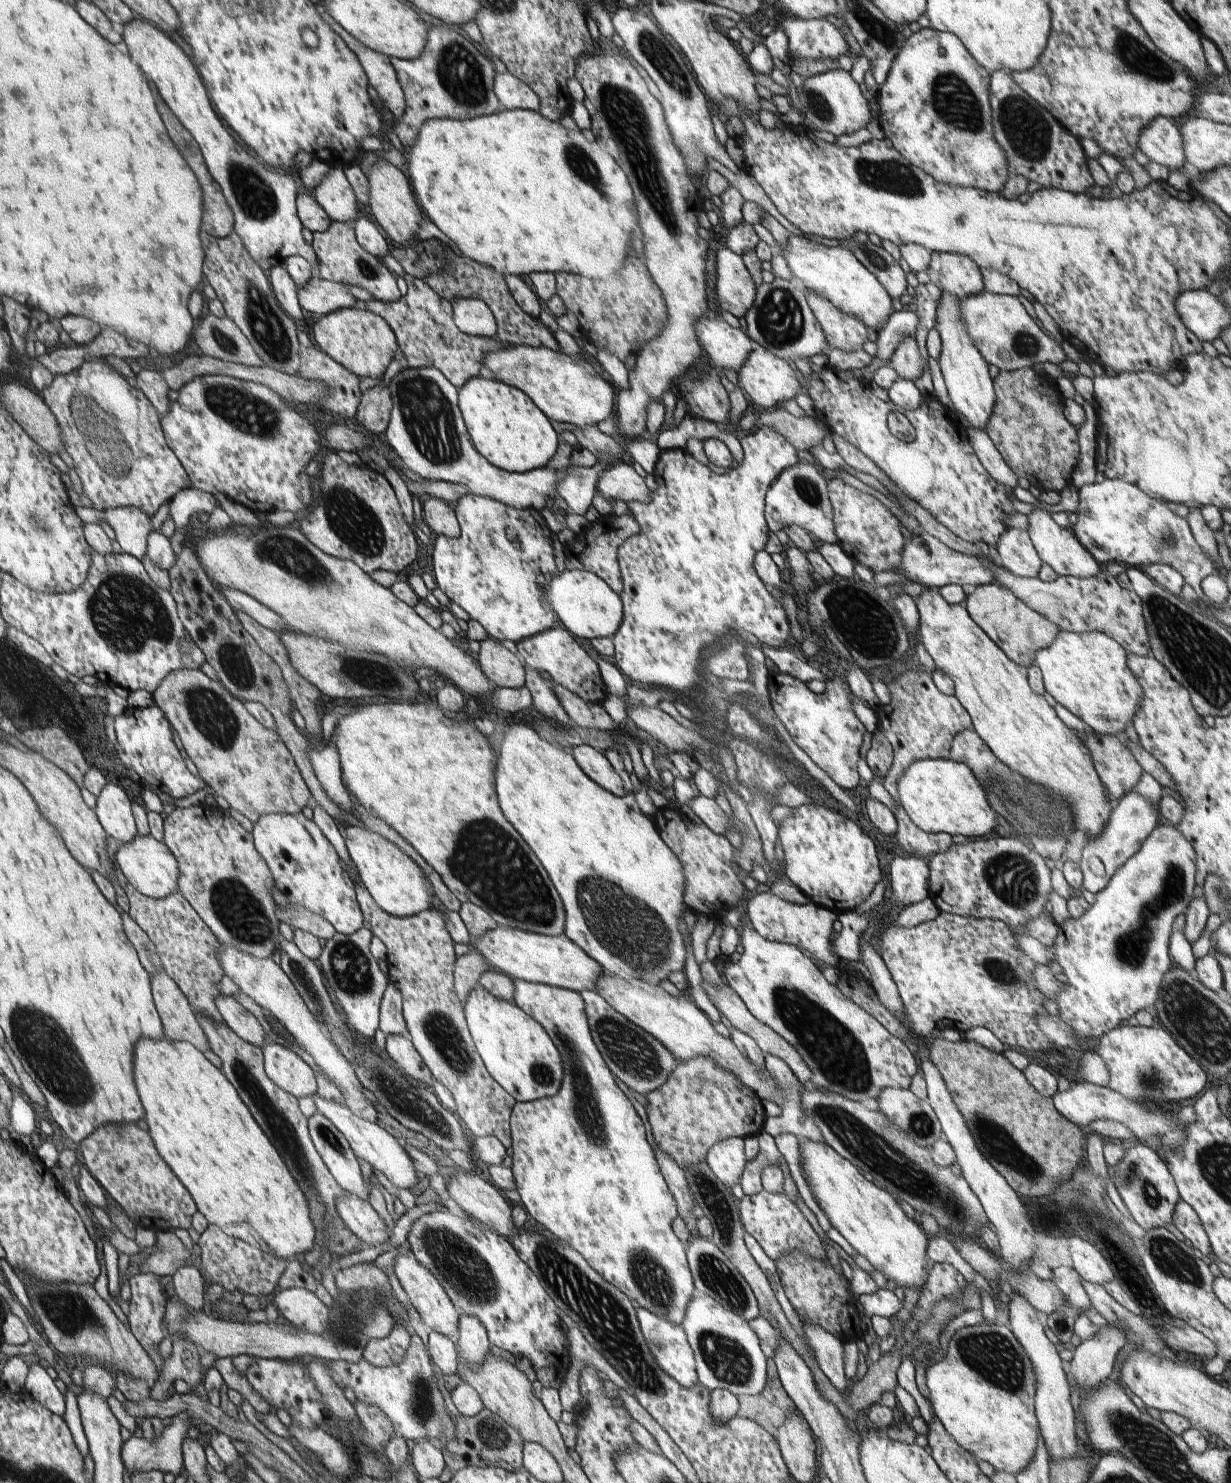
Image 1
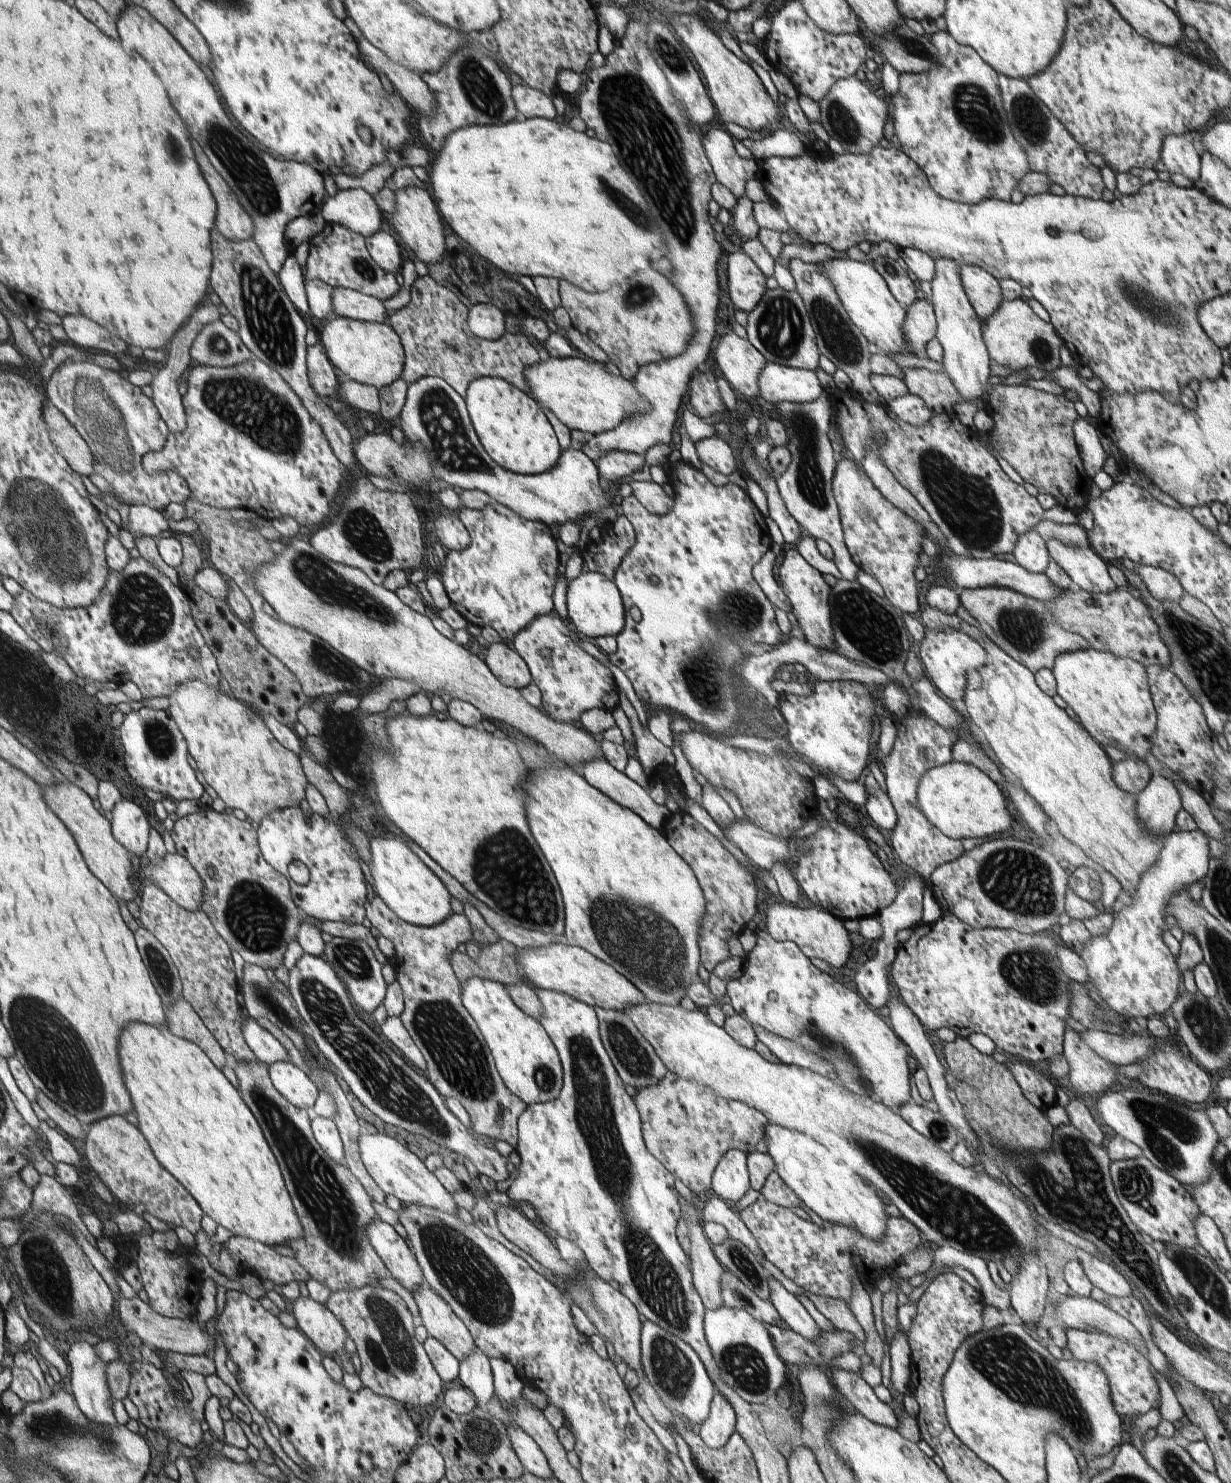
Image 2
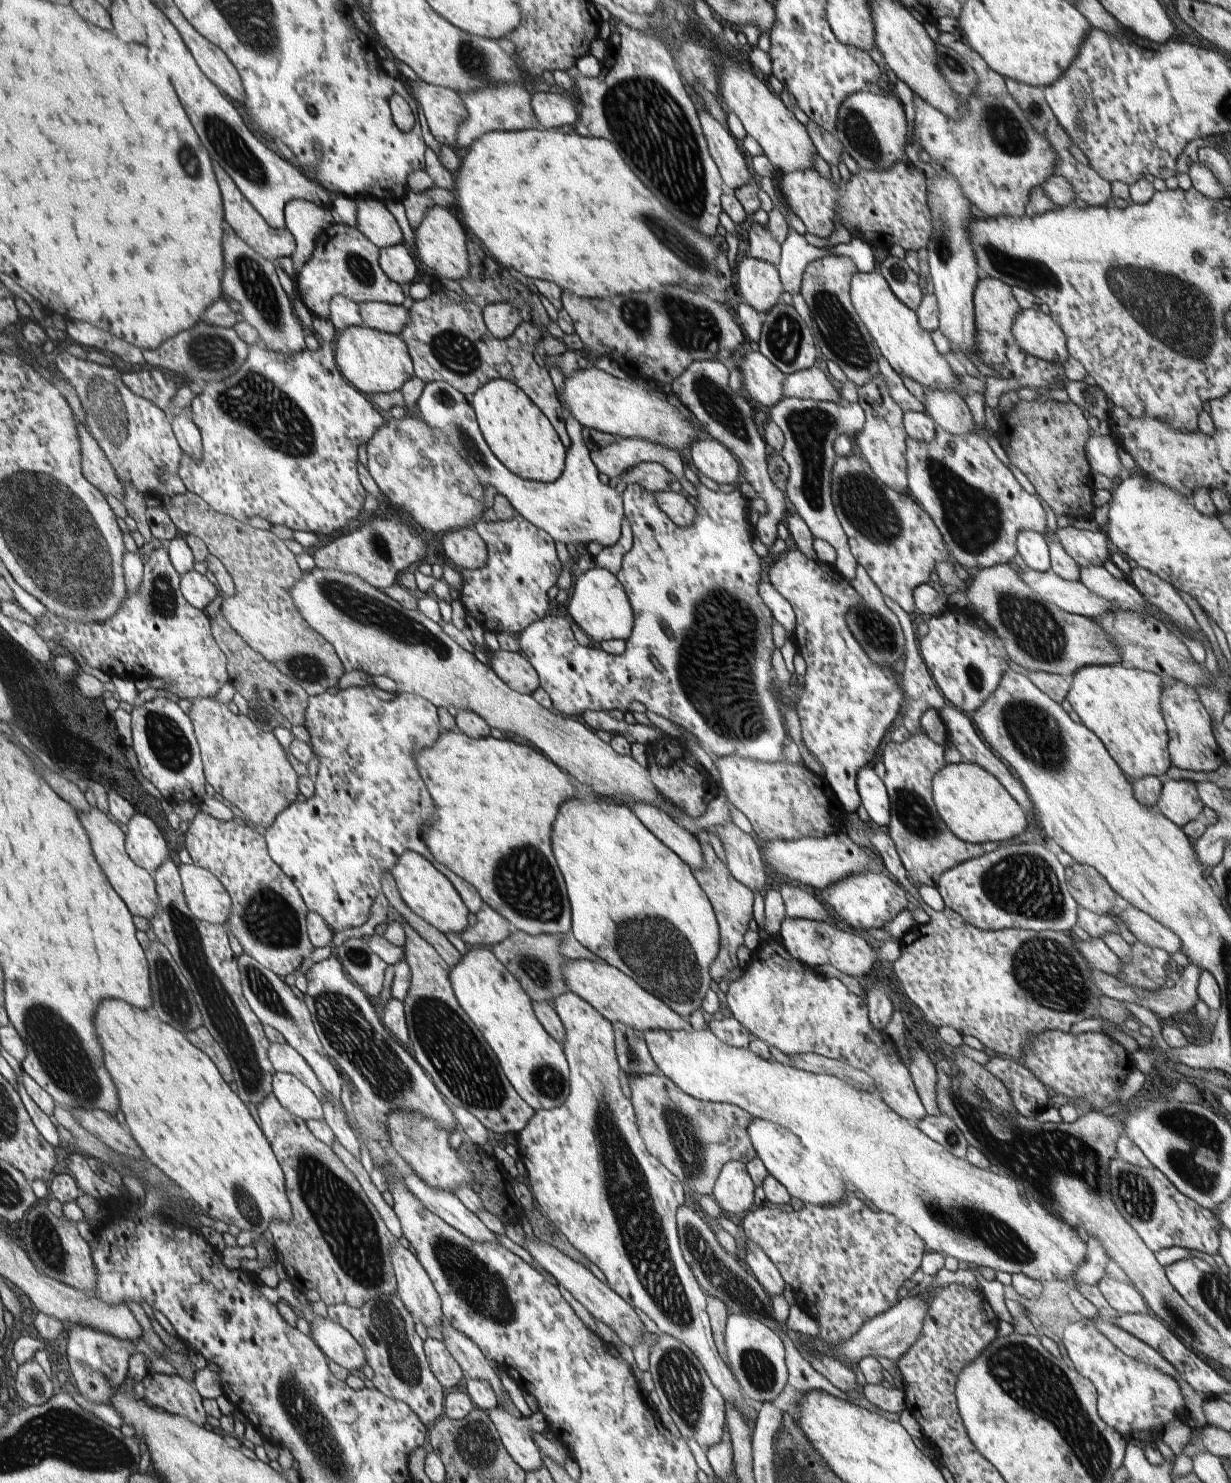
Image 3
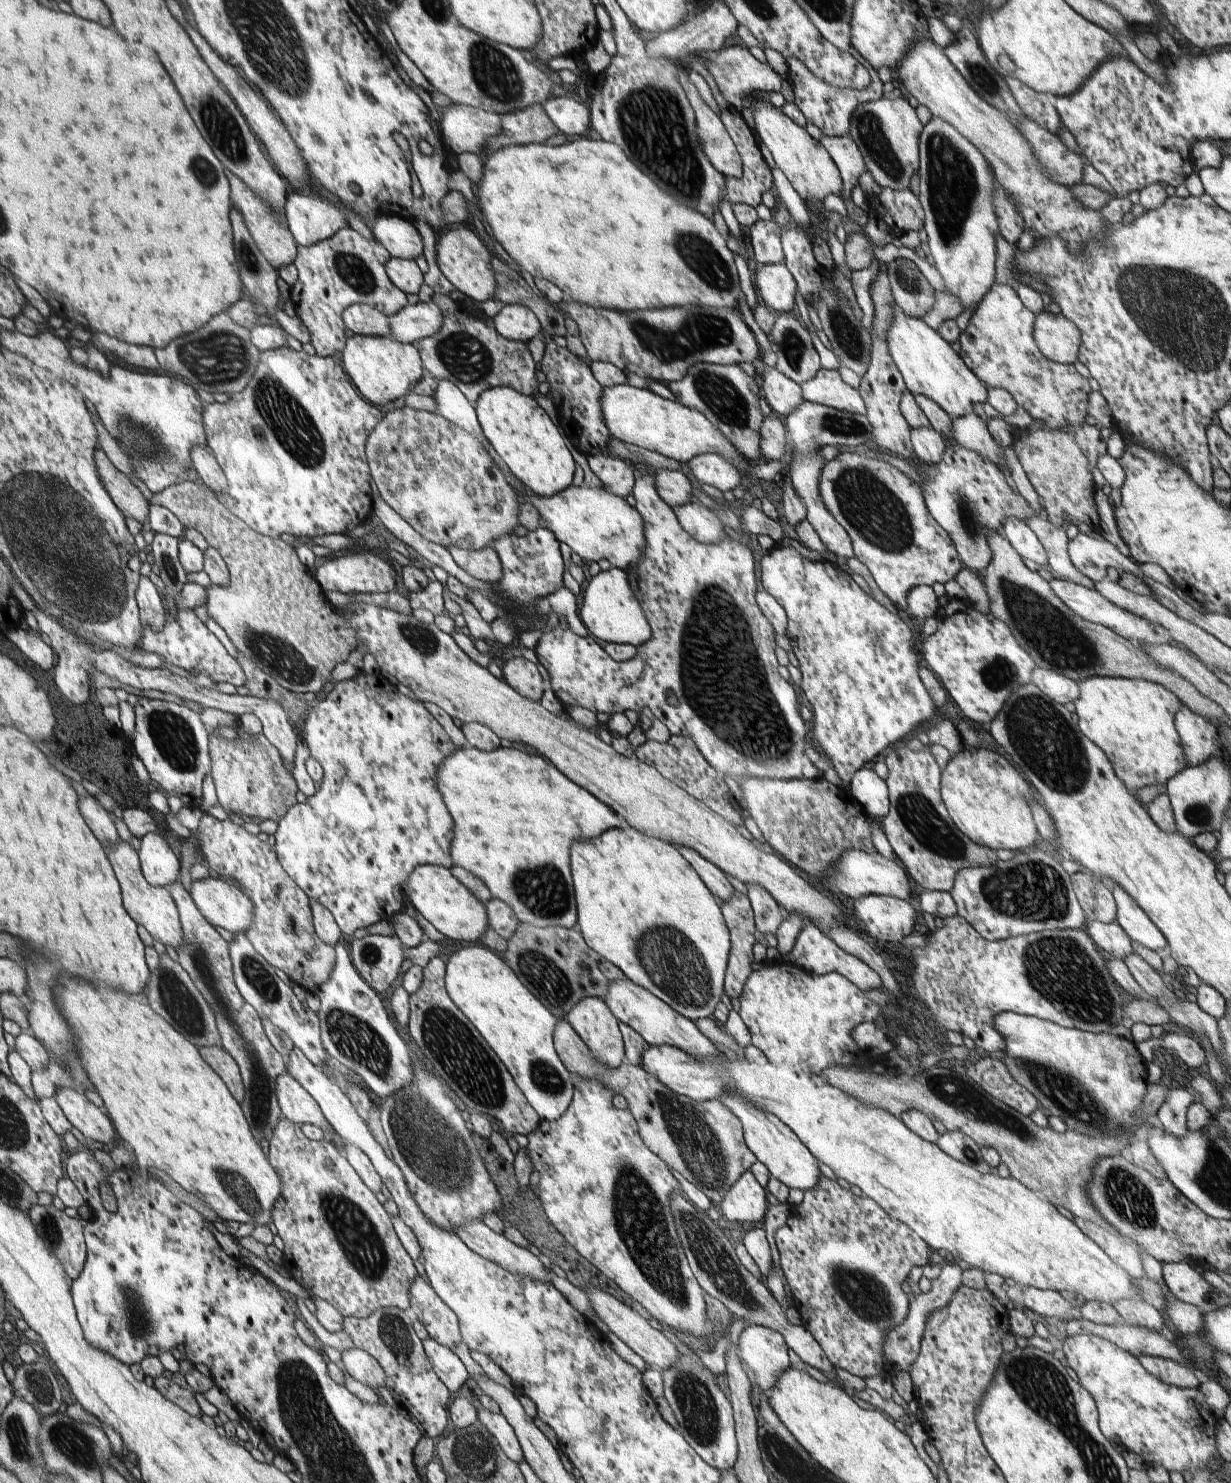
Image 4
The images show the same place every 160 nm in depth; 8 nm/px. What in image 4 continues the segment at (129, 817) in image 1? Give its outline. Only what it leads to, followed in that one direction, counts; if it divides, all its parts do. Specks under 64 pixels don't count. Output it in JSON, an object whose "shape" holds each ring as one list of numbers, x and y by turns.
{"shape":[[156,833,140,838,139,858,142,871,149,883,155,887,170,887,180,876,180,862,168,842]]}

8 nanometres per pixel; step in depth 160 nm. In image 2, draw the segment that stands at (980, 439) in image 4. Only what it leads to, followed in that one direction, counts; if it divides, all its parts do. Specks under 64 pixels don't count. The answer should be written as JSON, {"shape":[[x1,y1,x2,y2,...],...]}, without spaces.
{"shape":[[903,368,904,382,913,395,919,396,934,413,948,413,956,404,959,392,946,373,928,369]]}

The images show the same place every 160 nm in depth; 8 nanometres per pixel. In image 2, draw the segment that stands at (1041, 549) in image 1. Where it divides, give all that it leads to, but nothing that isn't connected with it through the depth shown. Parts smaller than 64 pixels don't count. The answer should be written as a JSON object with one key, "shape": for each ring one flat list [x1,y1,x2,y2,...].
{"shape":[[1047,540,1052,561,1056,561,1073,578,1076,588,1091,593,1111,593,1117,588,1108,573,1107,562,1091,547,1065,545]]}

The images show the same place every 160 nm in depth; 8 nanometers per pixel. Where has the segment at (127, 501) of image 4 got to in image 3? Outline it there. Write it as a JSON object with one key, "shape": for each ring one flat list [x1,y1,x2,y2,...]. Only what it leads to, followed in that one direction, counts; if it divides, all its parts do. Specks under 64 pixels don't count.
{"shape":[[77,422,77,431,81,440,81,455,83,456,84,475,92,483,97,486,104,494,110,494,124,502,124,485,116,476,114,467,108,461,104,451,100,449,97,440,91,435,91,432]]}

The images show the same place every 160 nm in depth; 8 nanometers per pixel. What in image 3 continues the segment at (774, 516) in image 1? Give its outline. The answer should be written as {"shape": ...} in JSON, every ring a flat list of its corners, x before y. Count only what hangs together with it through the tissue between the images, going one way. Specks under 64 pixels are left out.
{"shape":[[784,396,778,404,770,407,768,420,774,421,782,429,785,438,780,453,789,464,785,496,790,500,790,507,800,513,814,537,824,539,836,549,834,566,845,579,852,580,856,576,857,560,850,550,848,537,837,517,831,497,831,474,836,460,832,445,842,434,850,438,857,436,863,429,865,412,858,402,839,404]]}

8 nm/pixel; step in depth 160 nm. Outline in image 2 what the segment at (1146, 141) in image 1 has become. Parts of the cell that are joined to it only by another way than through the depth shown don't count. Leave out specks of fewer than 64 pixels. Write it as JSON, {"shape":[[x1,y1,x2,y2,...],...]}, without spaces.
{"shape":[[1168,135,1162,145,1161,160,1170,173,1181,174,1193,183,1200,178,1199,147,1190,136]]}

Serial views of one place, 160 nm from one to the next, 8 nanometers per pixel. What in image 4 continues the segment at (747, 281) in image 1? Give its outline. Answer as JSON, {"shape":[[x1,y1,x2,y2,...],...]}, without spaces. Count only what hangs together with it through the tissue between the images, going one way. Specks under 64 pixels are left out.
{"shape":[[785,263,758,266,756,270,752,271,752,280,758,294,759,302,764,303,774,314,795,313,797,282]]}

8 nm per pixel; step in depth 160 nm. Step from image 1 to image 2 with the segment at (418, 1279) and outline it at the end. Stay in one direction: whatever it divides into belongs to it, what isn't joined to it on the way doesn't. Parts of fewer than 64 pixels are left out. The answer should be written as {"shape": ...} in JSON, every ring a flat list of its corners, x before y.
{"shape":[[426,1282,412,1294,428,1336,441,1342,459,1362,468,1358,475,1349,475,1342,466,1325,454,1314,453,1308]]}

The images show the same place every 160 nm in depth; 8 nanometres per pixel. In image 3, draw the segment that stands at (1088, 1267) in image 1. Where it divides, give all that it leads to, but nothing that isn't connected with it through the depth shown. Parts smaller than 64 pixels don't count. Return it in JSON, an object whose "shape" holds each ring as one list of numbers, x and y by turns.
{"shape":[[1110,1276,1102,1277,1098,1282,1100,1292,1108,1301,1108,1304,1119,1314,1140,1313,1150,1314,1144,1297,1139,1293,1135,1286,1112,1279]]}

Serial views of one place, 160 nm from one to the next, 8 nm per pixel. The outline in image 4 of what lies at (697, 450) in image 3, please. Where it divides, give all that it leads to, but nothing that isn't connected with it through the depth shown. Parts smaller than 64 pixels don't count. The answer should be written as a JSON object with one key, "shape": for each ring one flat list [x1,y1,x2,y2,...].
{"shape":[[714,453,696,456,688,463,698,484,726,492,746,482,746,473,741,473,731,462]]}

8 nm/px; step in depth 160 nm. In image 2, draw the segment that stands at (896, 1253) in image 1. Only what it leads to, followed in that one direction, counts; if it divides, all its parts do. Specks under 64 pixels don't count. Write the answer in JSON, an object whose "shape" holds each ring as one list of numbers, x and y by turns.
{"shape":[[767,1123,763,1133,767,1144,766,1153,775,1164,774,1171,801,1202,816,1212,829,1227,844,1225,859,1230,868,1238,883,1237,889,1217,884,1207,888,1202,880,1198,865,1180,848,1170,832,1152,805,1134,774,1123]]}

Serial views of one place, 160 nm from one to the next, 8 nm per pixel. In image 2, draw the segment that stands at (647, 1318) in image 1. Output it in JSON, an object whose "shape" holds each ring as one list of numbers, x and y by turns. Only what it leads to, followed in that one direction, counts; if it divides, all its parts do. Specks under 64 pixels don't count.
{"shape":[[647,1320,642,1325,642,1370,670,1411,685,1417,690,1425,704,1424,710,1414,716,1390,707,1368,689,1344]]}

